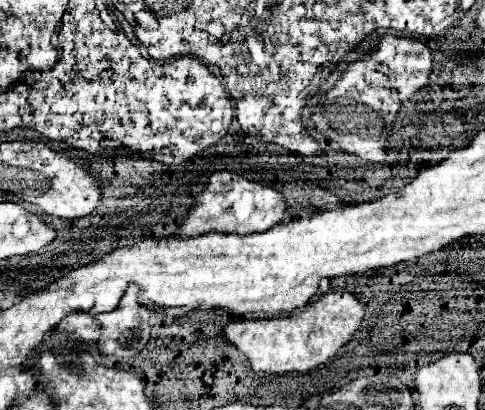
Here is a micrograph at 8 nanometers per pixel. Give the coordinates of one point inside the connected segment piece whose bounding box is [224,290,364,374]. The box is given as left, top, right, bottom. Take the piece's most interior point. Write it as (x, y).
(299, 342)

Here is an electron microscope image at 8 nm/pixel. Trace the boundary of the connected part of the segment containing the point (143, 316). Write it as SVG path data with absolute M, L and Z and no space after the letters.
M132 284L124 292L116 310L96 314L96 320L102 326L102 336L98 340L98 348L100 348L102 354L114 354L118 358L132 358L146 346L146 342L150 338L150 324L152 324L152 314L154 312L148 306L142 306L138 302L138 296L140 296L140 286Z

